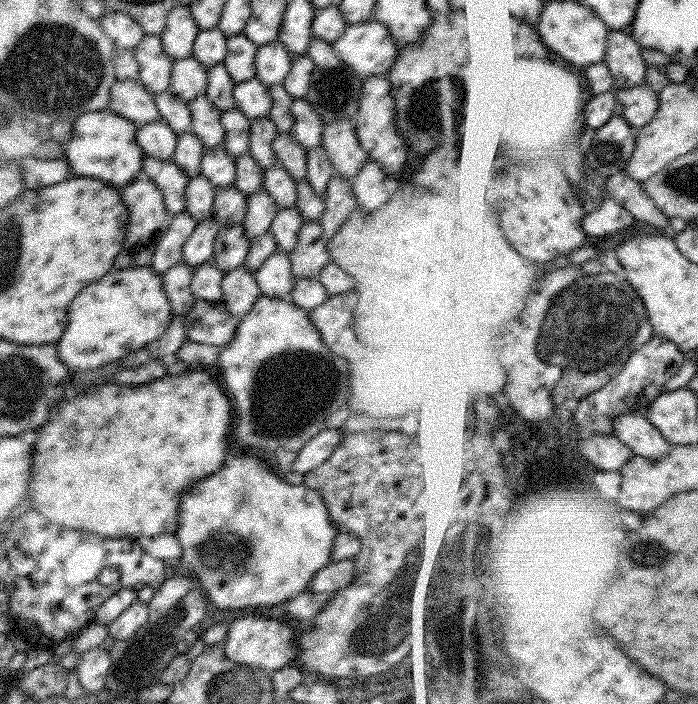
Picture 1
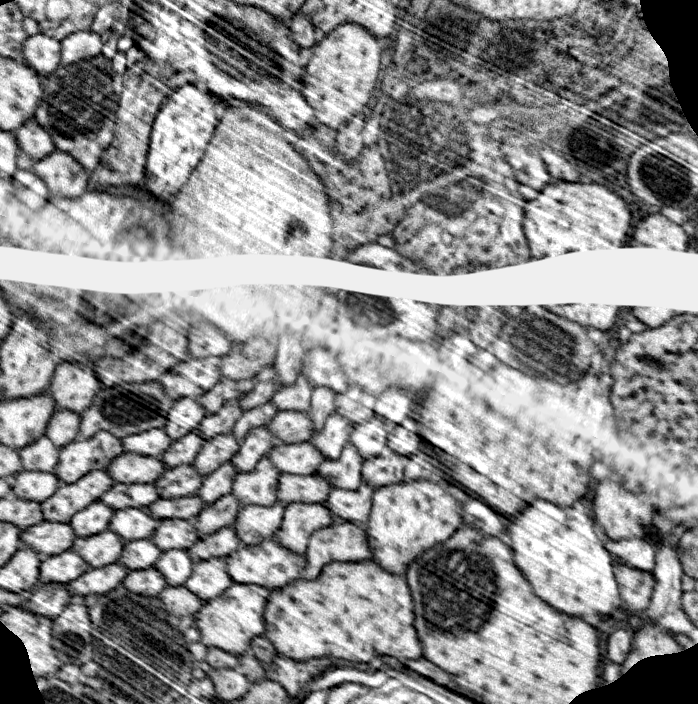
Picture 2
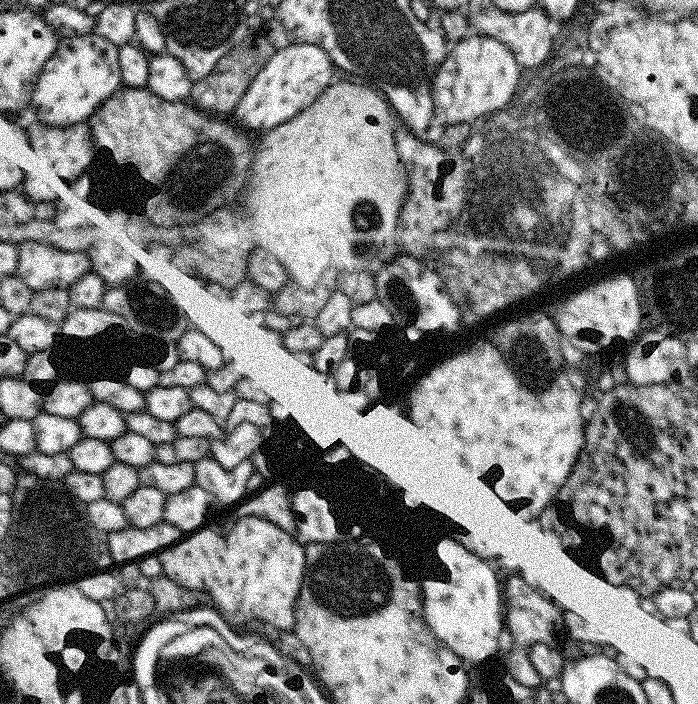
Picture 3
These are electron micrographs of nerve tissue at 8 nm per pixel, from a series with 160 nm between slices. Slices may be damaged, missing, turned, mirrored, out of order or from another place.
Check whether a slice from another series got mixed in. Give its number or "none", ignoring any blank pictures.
none

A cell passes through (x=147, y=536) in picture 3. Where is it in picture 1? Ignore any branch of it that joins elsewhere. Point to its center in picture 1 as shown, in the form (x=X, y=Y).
(x=102, y=146)

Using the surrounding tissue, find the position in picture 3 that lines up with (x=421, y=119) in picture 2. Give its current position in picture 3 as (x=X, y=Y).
(x=517, y=177)

